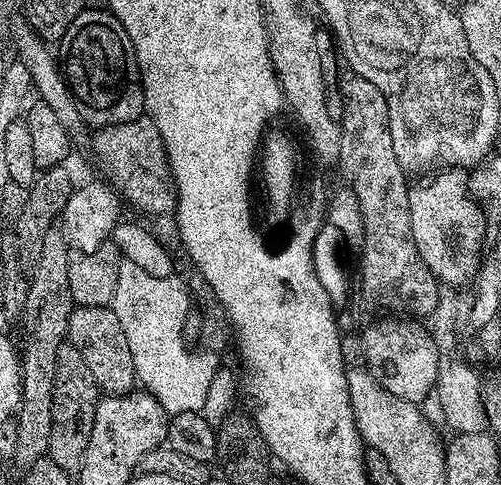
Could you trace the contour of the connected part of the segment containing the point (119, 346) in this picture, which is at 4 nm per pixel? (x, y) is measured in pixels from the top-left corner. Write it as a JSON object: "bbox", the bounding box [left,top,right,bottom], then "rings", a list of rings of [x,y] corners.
{"bbox":[67,306,138,395],"rings":[[[74,306],[67,342],[79,349],[87,369],[91,369],[91,377],[95,377],[98,388],[105,395],[127,395],[138,386],[135,361],[131,361],[131,345],[127,345],[127,333],[123,333],[123,325],[119,325],[119,317],[115,317],[112,306]]]}

